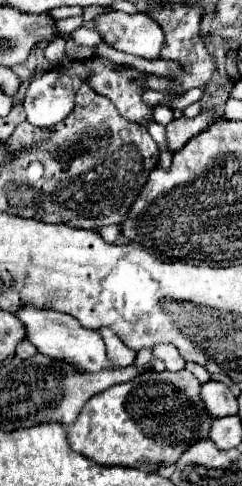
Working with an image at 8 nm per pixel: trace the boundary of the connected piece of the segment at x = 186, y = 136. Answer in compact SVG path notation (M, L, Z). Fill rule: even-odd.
M202 111L200 115L188 119L174 119L168 127L166 127L166 143L168 149L172 153L176 153L176 149L182 149L182 145L186 145L186 141L190 141L192 137L196 137L198 133L202 133L206 127L212 125L212 117L214 111Z

